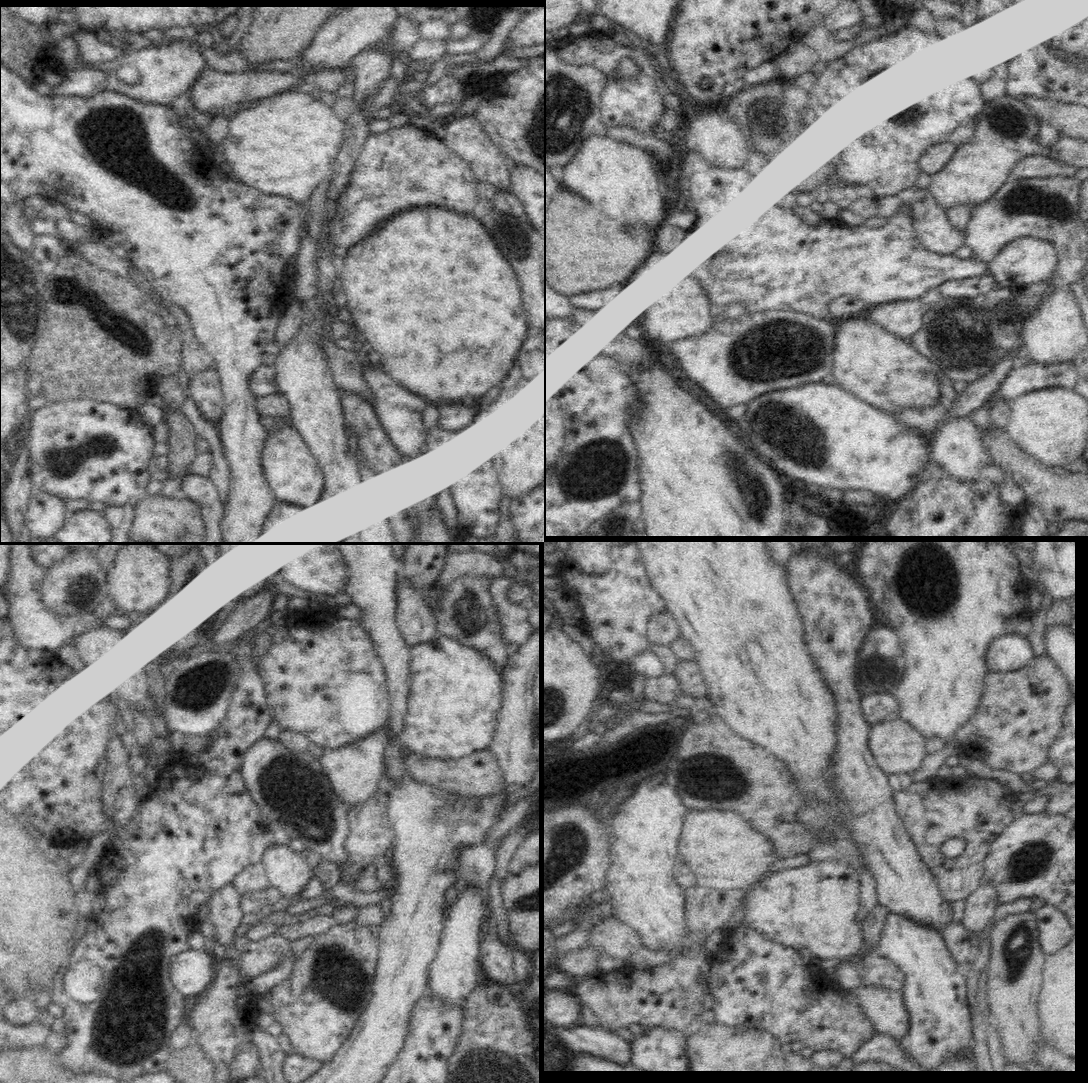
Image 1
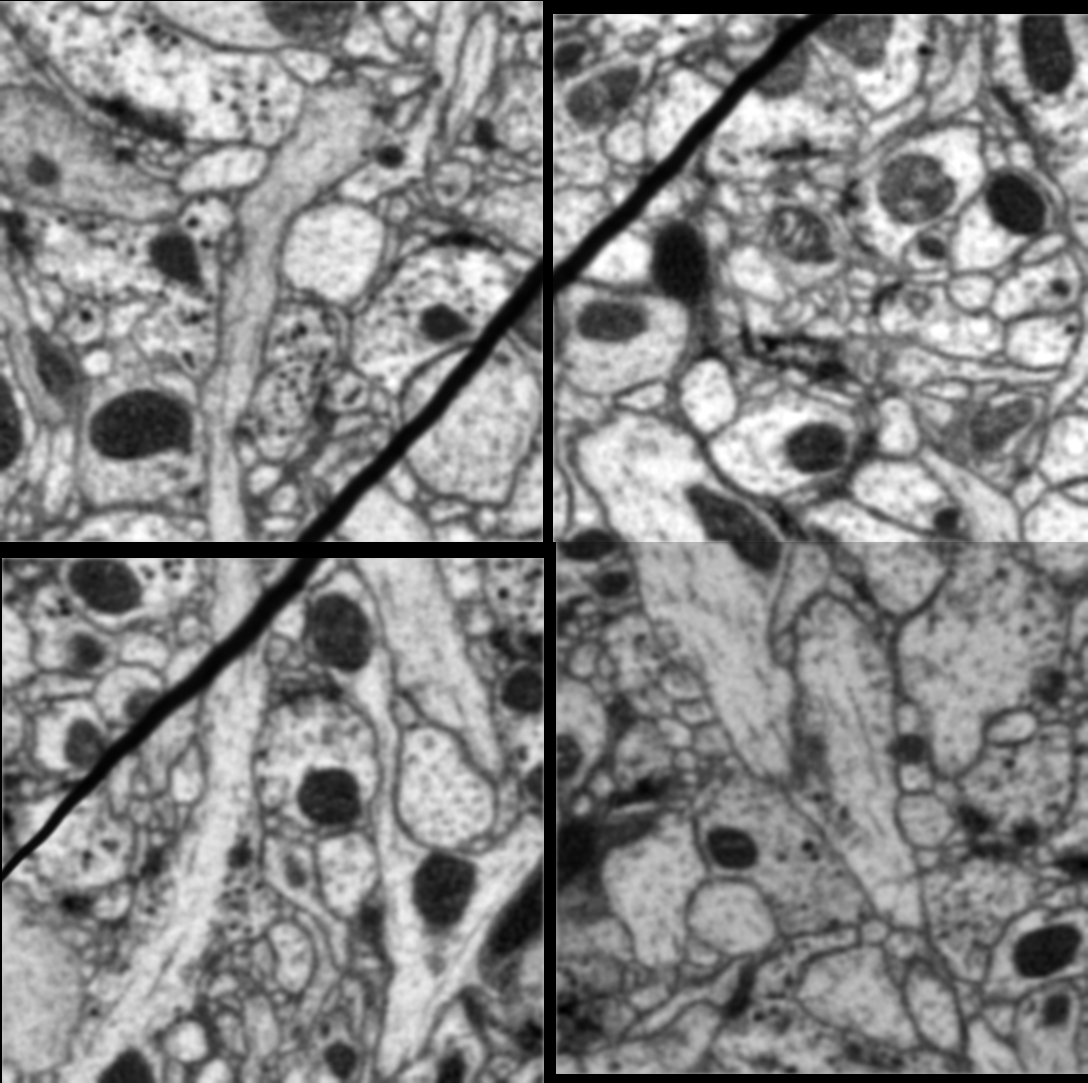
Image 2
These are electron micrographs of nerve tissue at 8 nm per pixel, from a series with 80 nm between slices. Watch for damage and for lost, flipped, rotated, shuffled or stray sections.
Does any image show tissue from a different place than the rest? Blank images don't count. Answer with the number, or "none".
none

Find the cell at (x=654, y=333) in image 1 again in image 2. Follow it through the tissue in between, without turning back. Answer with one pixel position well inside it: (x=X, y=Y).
(x=706, y=395)

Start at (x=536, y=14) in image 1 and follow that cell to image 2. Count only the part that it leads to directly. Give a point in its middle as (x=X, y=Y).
(x=625, y=144)

